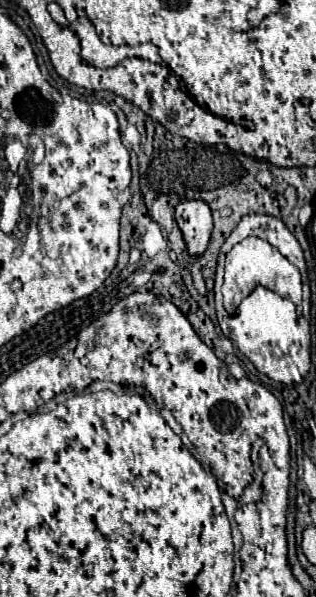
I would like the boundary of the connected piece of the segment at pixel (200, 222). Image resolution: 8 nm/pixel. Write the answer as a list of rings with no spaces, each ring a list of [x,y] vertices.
[[[181,201],[175,207],[175,221],[183,233],[187,253],[197,257],[207,251],[213,219],[205,201]]]

